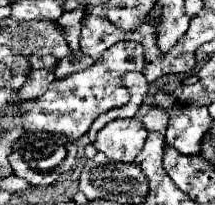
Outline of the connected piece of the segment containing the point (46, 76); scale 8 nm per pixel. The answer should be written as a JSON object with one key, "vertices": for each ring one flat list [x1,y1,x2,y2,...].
{"vertices":[[31,71,27,77,27,83,19,89,19,95,23,95,23,99,35,99,43,95,53,81,55,81,55,75,51,71]]}

